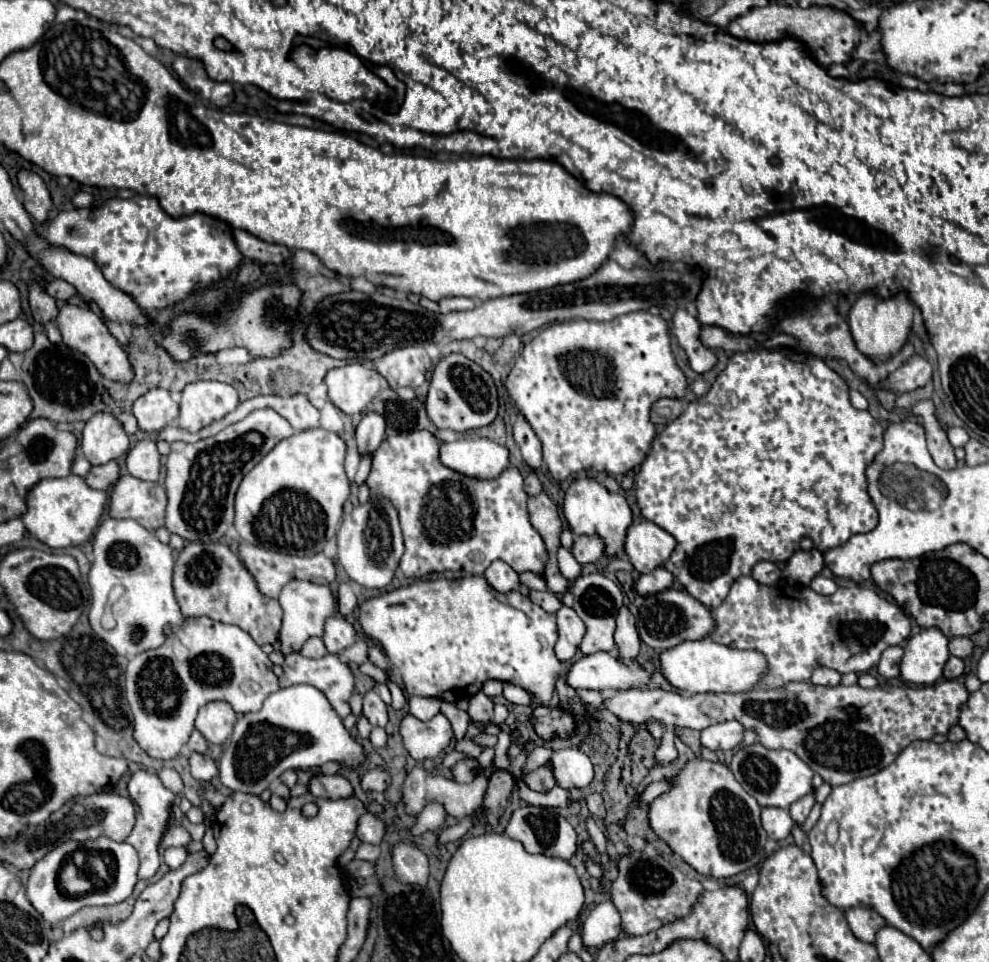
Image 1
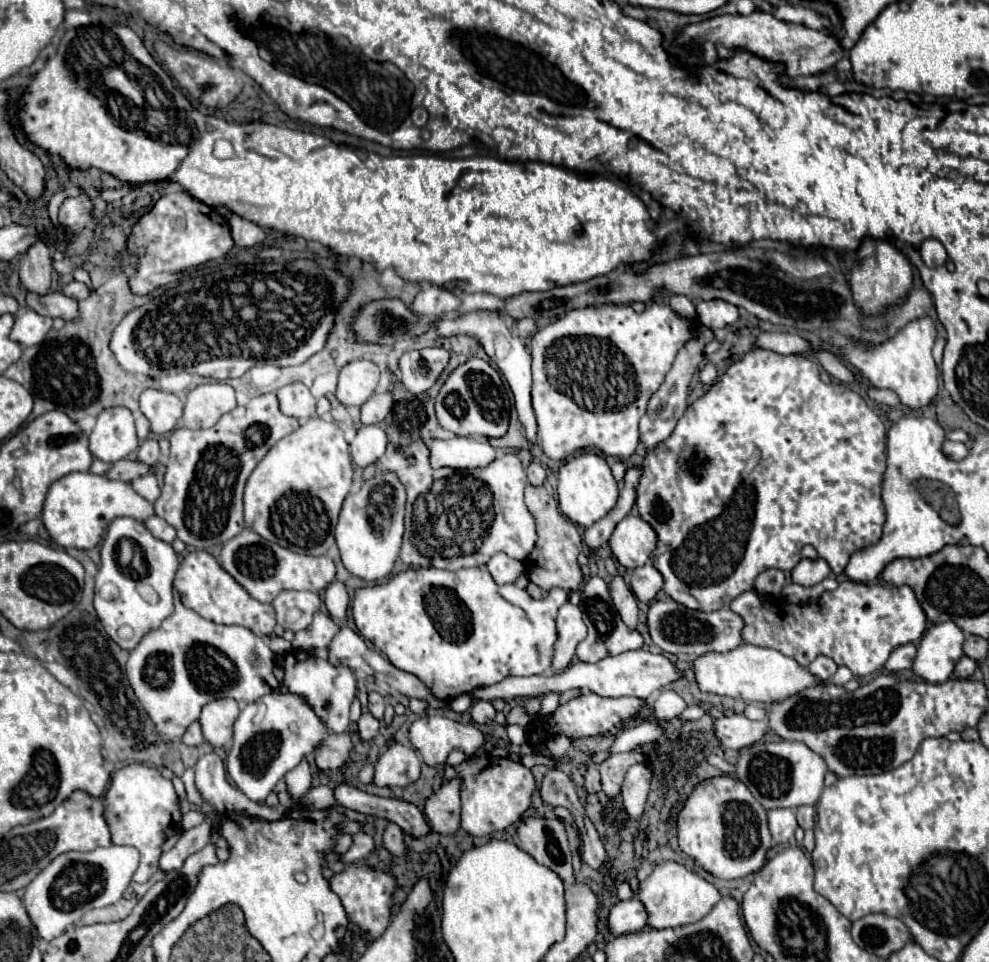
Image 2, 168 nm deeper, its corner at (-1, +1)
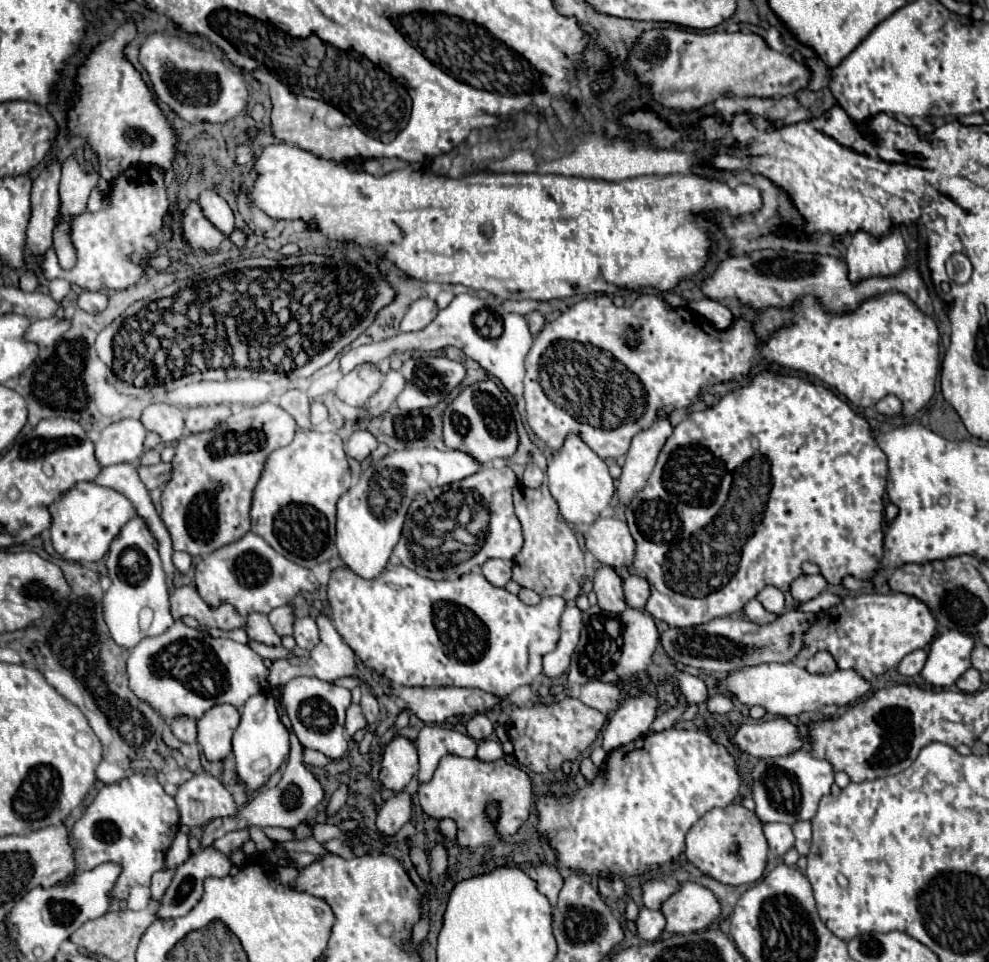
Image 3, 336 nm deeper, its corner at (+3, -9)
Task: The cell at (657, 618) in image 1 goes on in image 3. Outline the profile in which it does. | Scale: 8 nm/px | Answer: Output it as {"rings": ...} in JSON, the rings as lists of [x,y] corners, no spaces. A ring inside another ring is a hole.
{"rings":[[[785,612],[771,624],[753,624],[749,620],[715,618],[707,624],[693,628],[667,628],[661,634],[661,644],[673,662],[681,662],[691,668],[707,672],[733,672],[747,666],[759,666],[767,662],[789,664],[797,658],[803,644],[803,634],[815,624],[815,614],[807,612]]]}

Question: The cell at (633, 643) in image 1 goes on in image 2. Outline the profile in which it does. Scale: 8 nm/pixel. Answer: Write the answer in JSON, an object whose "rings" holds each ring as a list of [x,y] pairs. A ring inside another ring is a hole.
{"rings":[[[615,576],[609,584],[611,588],[611,596],[613,596],[613,604],[621,616],[621,620],[625,622],[625,626],[629,630],[635,630],[637,628],[637,614],[639,614],[639,608],[637,608],[637,598],[633,596],[633,592],[629,590],[629,586],[625,584],[625,580],[621,576]]]}

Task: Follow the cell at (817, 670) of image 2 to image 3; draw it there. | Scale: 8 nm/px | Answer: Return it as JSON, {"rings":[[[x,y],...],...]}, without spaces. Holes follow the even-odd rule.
{"rings":[[[817,652],[815,656],[811,656],[807,660],[805,666],[811,674],[831,674],[833,670],[837,670],[837,664],[833,660],[833,656],[829,652]]]}

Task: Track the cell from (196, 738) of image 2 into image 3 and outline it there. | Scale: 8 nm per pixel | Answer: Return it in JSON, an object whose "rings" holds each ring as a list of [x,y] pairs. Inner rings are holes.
{"rings":[[[177,716],[171,720],[171,730],[183,742],[193,744],[197,740],[197,722],[189,716]]]}

